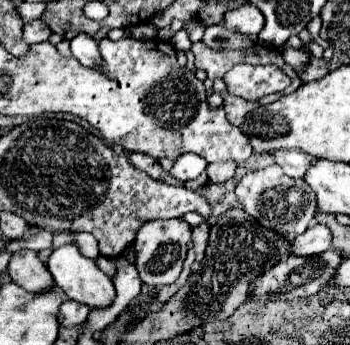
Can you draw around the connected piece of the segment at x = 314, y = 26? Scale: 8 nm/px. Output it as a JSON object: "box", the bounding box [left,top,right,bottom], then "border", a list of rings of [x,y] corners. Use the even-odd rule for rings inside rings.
{"box":[306,16,330,50],"border":[[[317,16],[307,24],[306,29],[313,36],[314,41],[325,50],[328,47],[330,47],[330,45],[325,40],[322,40],[322,38],[319,35],[321,26],[322,26],[322,20],[319,16]]]}

